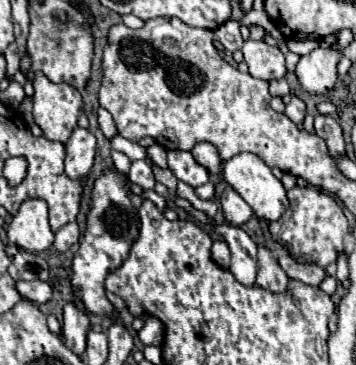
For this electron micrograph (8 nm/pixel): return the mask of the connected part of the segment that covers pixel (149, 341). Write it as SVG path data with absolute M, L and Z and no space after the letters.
M149 316L144 327L139 331L139 338L144 345L161 346L163 341L162 323L158 319Z

